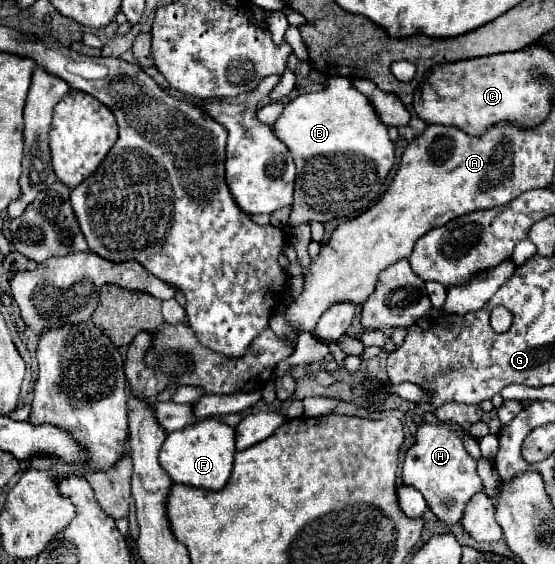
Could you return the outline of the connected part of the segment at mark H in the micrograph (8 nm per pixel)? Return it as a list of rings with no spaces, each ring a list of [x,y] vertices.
[[[424,423],[416,431],[416,443],[406,451],[406,459],[402,465],[402,481],[404,485],[420,491],[432,509],[432,513],[444,521],[458,525],[462,521],[466,501],[476,493],[484,491],[482,481],[476,471],[476,459],[466,451],[462,433],[448,425]]]

